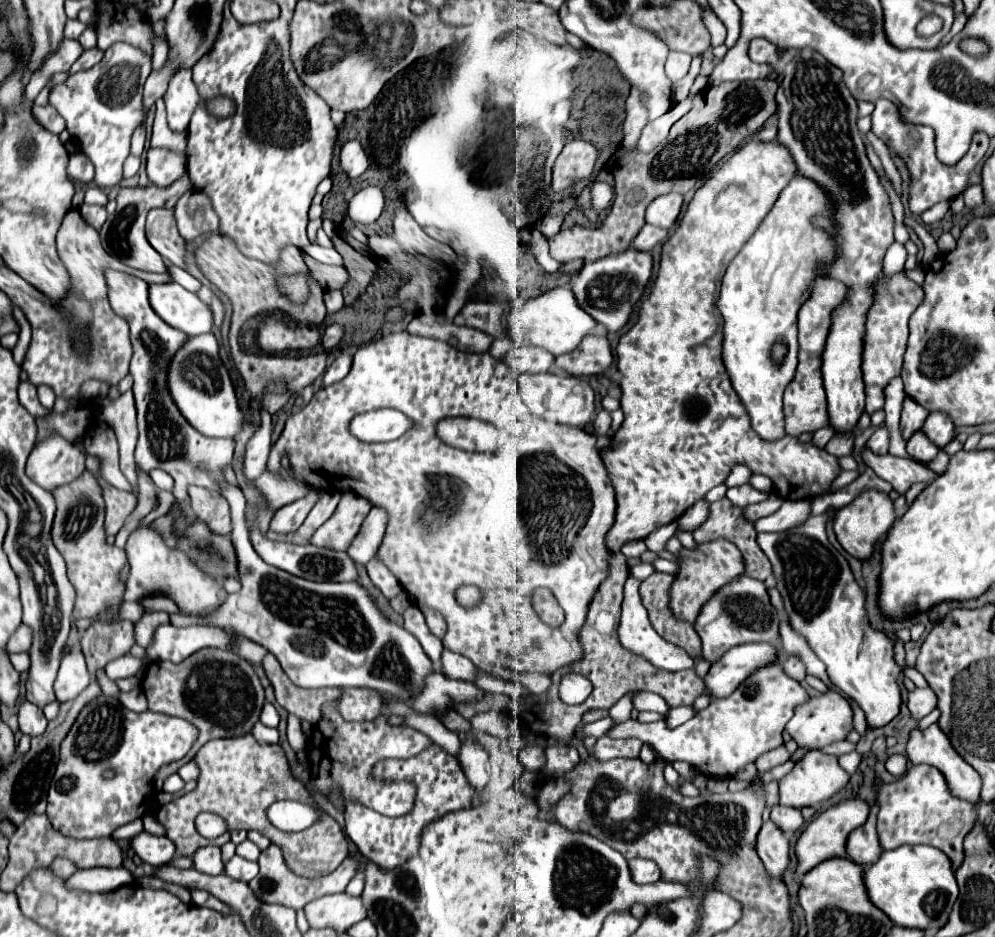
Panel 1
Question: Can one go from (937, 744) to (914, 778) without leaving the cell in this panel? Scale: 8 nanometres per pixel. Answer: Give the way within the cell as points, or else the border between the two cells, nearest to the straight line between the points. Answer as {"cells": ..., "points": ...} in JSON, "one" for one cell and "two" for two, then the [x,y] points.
{"cells":"two","points":[[913,765],[926,763],[939,768],[940,772],[944,773],[952,794],[960,797],[962,800],[972,801],[972,804],[978,807]]}

